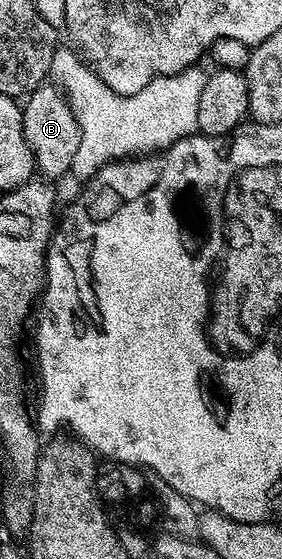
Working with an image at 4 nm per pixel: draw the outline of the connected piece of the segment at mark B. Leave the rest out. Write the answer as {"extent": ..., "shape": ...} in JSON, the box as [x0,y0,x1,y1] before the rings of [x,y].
{"extent":[23,86,80,182],"shape":[[[41,86],[27,97],[23,105],[26,142],[36,159],[36,172],[45,181],[57,182],[72,171],[74,149],[80,141],[80,127],[64,92],[55,86]]]}

